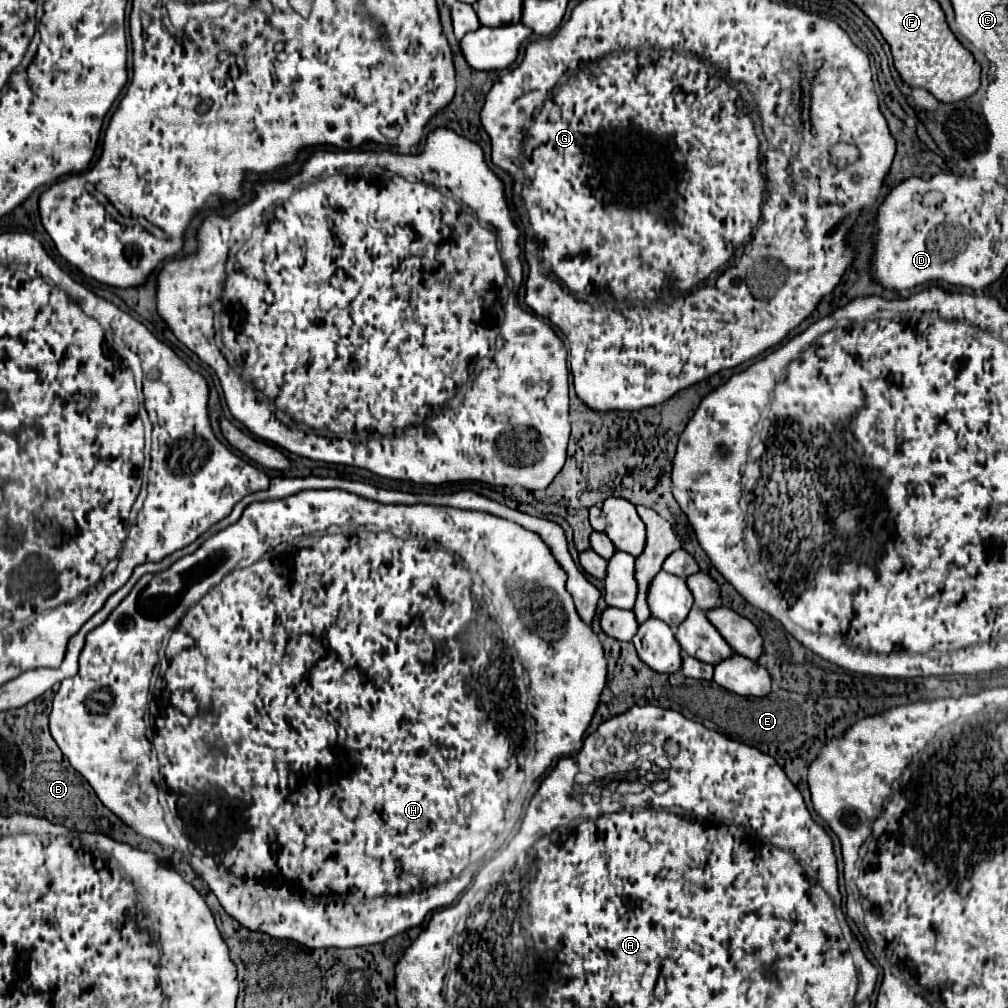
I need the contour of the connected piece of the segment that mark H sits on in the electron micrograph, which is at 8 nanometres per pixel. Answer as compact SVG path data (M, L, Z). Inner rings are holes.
M337 488L337 490L303 490L303 492L297 492L297 494L293 494L293 496L287 496L287 498L281 498L281 500L267 500L267 502L253 502L253 504L249 504L249 506L247 506L247 508L245 508L245 512L243 512L243 516L241 516L241 518L239 518L239 520L237 520L237 522L235 522L235 524L231 524L231 526L227 526L227 528L225 528L225 530L221 530L221 532L217 532L217 534L215 534L215 536L213 536L213 538L209 538L209 540L207 540L207 542L205 542L205 544L203 544L203 546L201 546L201 548L199 548L199 550L195 550L195 552L193 552L193 554L189 554L189 556L183 556L183 558L181 558L181 560L177 560L177 562L175 562L175 564L171 564L171 566L169 566L169 568L167 568L167 572L165 572L165 570L163 570L163 572L155 572L155 574L145 574L145 576L143 576L143 578L141 578L141 580L139 580L139 582L137 582L137 584L135 584L135 586L133 586L133 590L131 590L131 592L129 592L129 596L127 596L127 598L125 598L125 600L123 600L123 602L121 602L121 604L119 604L119 606L117 606L117 608L115 608L115 610L113 610L113 612L111 612L111 614L109 614L109 618L107 618L107 620L105 620L105 622L103 622L103 624L101 624L101 626L99 626L99 628L95 628L95 630L93 630L93 632L89 632L89 634L87 634L87 642L85 642L85 648L83 648L83 652L81 652L81 658L79 658L79 672L77 672L77 676L73 676L73 678L67 678L67 680L63 680L63 682L61 682L61 688L59 688L59 692L57 692L57 694L55 694L55 698L53 698L53 710L51 710L51 714L49 714L49 728L51 728L51 736L53 736L53 740L55 740L55 742L57 742L57 744L59 744L59 748L61 748L61 752L63 752L63 754L65 754L65 758L67 758L67 760L69 760L69 764L71 764L71 766L73 766L73 768L75 768L75 770L77 770L77 772L79 772L79 774L81 774L81 776L83 776L83 778L85 778L85 780L87 780L87 782L89 782L89 784L91 784L91 788L93 788L93 790L95 790L95 792L97 792L97 796L99 796L99 800L101 800L101 802L103 802L103 804L105 804L105 806L107 806L107 808L109 808L109 810L111 810L111 812L113 812L113 814L115 814L115 816L117 816L117 818L121 818L121 820L125 820L125 824L129 824L129 828L133 828L133 830L135 830L135 832L137 832L137 834L141 834L141 836L145 836L145 838L149 838L149 840L153 840L153 842L159 842L159 844L163 844L163 846L173 846L173 848L175 848L175 850L177 850L177 852L181 852L181 854L183 854L183 858L185 858L185 860L187 860L187 862L189 862L189 866L191 866L191 868L193 868L193 870L195 870L195 872L197 872L197 874L199 874L199 876L201 876L201 878L203 878L203 880L205 880L205 882L207 882L207 886L209 886L209 888L211 888L211 892L213 892L213 894L215 894L215 896L217 896L217 900L219 900L219 902L221 902L221 906L223 906L223 908L225 908L225 912L227 912L227 914L229 914L229 916L233 916L233 918L235 918L235 920L237 920L237 922L239 922L239 924L241 924L241 926L245 926L245 928L249 928L249 930L253 930L253 932L263 932L263 934L269 934L269 936L273 936L273 938L287 938L287 940L295 940L295 942L299 942L299 944L305 944L305 946L307 946L307 948L355 948L355 946L367 946L367 944L379 944L379 942L385 942L385 940L387 940L387 938L393 938L393 936L397 936L397 934L401 934L401 932L405 932L405 930L409 930L409 928L415 928L415 926L419 926L419 924L421 924L421 922L423 922L423 920L425 920L425 916L427 916L427 914L429 914L429 912L433 912L433 910L437 910L437 908L445 908L445 906L449 906L449 904L453 904L453 902L455 902L455 900L457 900L457 898L459 898L459 894L461 894L461 892L463 892L463 890L465 890L465 888L467 888L467 886L469 886L469 884L471 884L471 880L473 880L473 876L475 876L475 872L477 872L477 870L479 870L479 868L481 868L481 866L483 866L483 864L486 864L486 863L487 863L487 862L489 862L489 861L490 861L490 860L491 860L491 859L492 859L492 858L493 858L493 857L494 857L494 852L497 852L497 851L499 851L499 850L500 850L500 849L502 849L502 848L503 848L503 846L504 846L504 845L505 845L505 844L506 844L506 842L507 842L507 841L508 841L508 839L509 839L509 837L510 837L510 836L511 836L511 834L512 834L512 832L513 832L513 830L514 830L514 828L515 828L515 827L516 827L516 826L517 826L517 825L518 825L518 823L519 823L519 821L520 821L520 820L521 820L521 818L522 818L522 816L523 816L523 814L524 814L524 812L525 812L525 809L526 809L526 807L527 807L527 805L528 805L528 802L529 802L529 793L530 793L530 790L531 790L531 787L532 787L532 785L533 785L533 784L534 784L534 782L535 782L535 781L536 781L536 780L537 780L537 779L538 779L538 778L539 778L539 777L540 777L540 776L541 776L541 775L543 775L543 774L544 774L544 773L545 773L545 772L546 772L546 771L547 771L547 769L548 769L548 768L549 768L549 767L550 767L550 766L551 766L551 762L553 762L553 760L555 760L555 758L561 758L561 756L567 756L567 754L573 754L573 752L579 752L579 750L581 750L581 746L583 746L583 734L585 734L585 730L587 730L587 728L589 728L589 724L591 724L591 720L593 720L593 716L595 716L595 712L597 712L597 706L599 706L599 702L601 702L601 692L603 692L603 688L605 688L605 686L607 686L607 660L605 660L605 652L603 652L603 646L601 646L601 642L599 642L599 638L597 638L597 634L595 634L595 632L593 632L593 630L591 630L591 626L587 626L587 624L585 624L585 622L583 622L583 620L581 620L581 618L579 618L579 616L577 616L577 610L575 610L575 604L573 604L573 598L571 598L571 594L569 594L569 592L567 592L567 588L565 588L565 582L567 582L567 574L565 574L565 570L563 570L563 568L561 568L561 564L557 564L557 560L555 560L555 556L553 556L553 552L551 552L551 548L547 548L547 544L545 544L545 542L543 542L543 540L541 540L541 536L539 536L539 534L535 534L535 532L531 532L531 530L525 530L525 528L523 528L523 526L519 526L519 524L515 524L515 522L511 522L511 520L505 520L505 518L499 518L499 516L493 516L493 514L487 514L487 512L475 512L475 510L457 510L457 508L451 508L451 506L429 506L429 504L413 504L413 506L399 506L399 504L391 504L391 506L389 506L389 504L381 504L381 502L375 502L375 500L373 500L373 502L371 502L371 500L367 500L367 498L363 498L363 496L357 496L357 494L351 494L351 492L345 492L345 490L339 490L339 488ZM333 524L335 524L335 526L343 526L343 530L341 530L341 532L339 532L339 534L317 534L317 532L325 532L325 530L327 530L327 528L329 528L329 526L333 526ZM497 648L501 648L501 652L499 652L499 654L495 654L495 650L497 650ZM157 652L158 652L158 656L159 656L159 658L160 658L160 659L163 659L163 658L165 658L165 656L167 656L167 664L169 664L169 672L167 672L167 680L171 680L171 676L173 676L173 684L157 684L157 686L161 686L161 690L159 690L159 692L157 692L157 694L155 694L155 696L153 696L153 698L151 698L151 696L149 696L149 678L151 678L151 676L153 676L153 668L155 668L155 664L157 664L157 662L159 662L159 658L157 658ZM479 668L483 668L483 670L481 670L481 682L479 682L479 684L481 684L481 686L477 686L477 684L473 684L473 680L479 680L479 678L477 678L477 676L479 676L479 672L477 672L477 670L479 670ZM143 690L145 690L145 694L147 694L147 700L149 700L149 702L147 702L147 708L149 708L149 714L147 714L147 712L143 712L143 706L145 706L145 698L143 698ZM149 716L151 716L151 722L153 722L153 748L155 748L155 752L157 752L157 762L159 762L159 768L155 768L155 764L153 764L153 762L151 762L151 756L149 756L149 754L151 754L151 744L149 744L149 740L147 740L147 738L145 738L145 730L147 730L147 724L145 724L145 720L149 720ZM157 770L159 770L159 774L161 774L161 780L155 780L155 772L157 772Z

